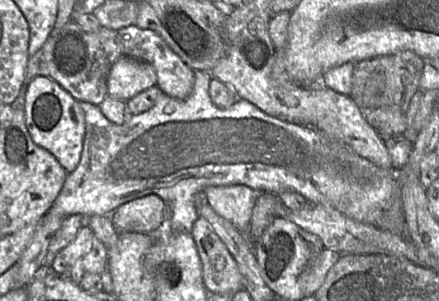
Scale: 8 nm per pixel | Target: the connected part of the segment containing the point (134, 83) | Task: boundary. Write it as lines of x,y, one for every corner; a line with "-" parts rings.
122,56
109,70
107,95
127,101
155,85
157,85
157,75
152,65
135,58

